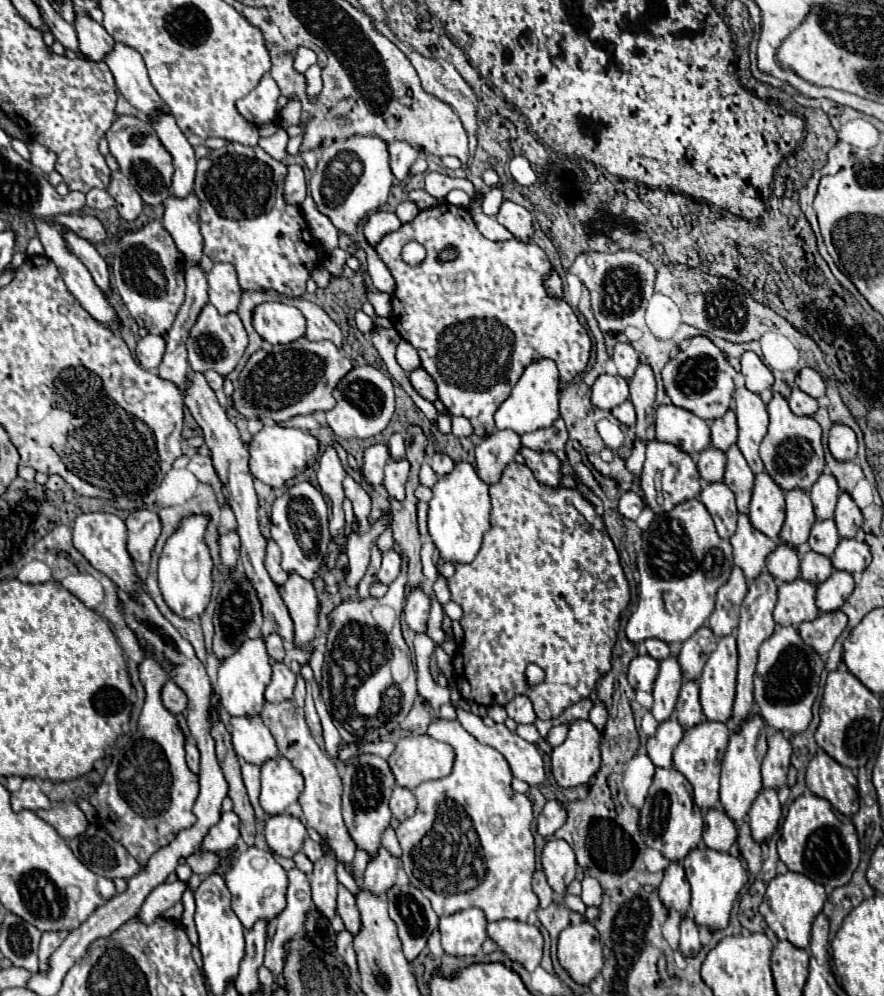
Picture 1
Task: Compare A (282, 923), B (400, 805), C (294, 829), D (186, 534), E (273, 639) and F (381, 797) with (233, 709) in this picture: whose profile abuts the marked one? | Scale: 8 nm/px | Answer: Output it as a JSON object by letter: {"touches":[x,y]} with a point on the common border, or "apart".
{"A":"apart","B":"apart","C":"apart","D":"apart","E":{"touches":[266,648]},"F":"apart"}

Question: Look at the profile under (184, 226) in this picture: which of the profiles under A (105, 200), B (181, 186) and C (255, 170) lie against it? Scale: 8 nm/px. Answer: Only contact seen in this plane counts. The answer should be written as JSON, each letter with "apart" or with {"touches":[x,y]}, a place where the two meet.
{"A":"apart","B":{"touches":[181,198]},"C":{"touches":[199,221]}}

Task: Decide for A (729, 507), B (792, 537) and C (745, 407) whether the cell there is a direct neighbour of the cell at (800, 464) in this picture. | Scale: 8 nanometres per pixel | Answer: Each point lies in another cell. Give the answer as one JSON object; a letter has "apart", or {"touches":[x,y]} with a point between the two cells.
{"A":"apart","B":{"touches":[797,489]},"C":{"touches":[762,439]}}

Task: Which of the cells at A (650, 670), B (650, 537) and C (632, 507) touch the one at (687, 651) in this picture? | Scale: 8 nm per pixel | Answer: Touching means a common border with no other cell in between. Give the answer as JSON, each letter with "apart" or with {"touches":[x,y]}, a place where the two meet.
{"A":"apart","B":{"touches":[692,635]},"C":"apart"}

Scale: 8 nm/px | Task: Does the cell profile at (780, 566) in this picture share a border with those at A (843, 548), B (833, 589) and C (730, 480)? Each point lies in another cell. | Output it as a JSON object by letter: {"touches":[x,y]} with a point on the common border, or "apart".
{"A":"apart","B":"apart","C":"apart"}

